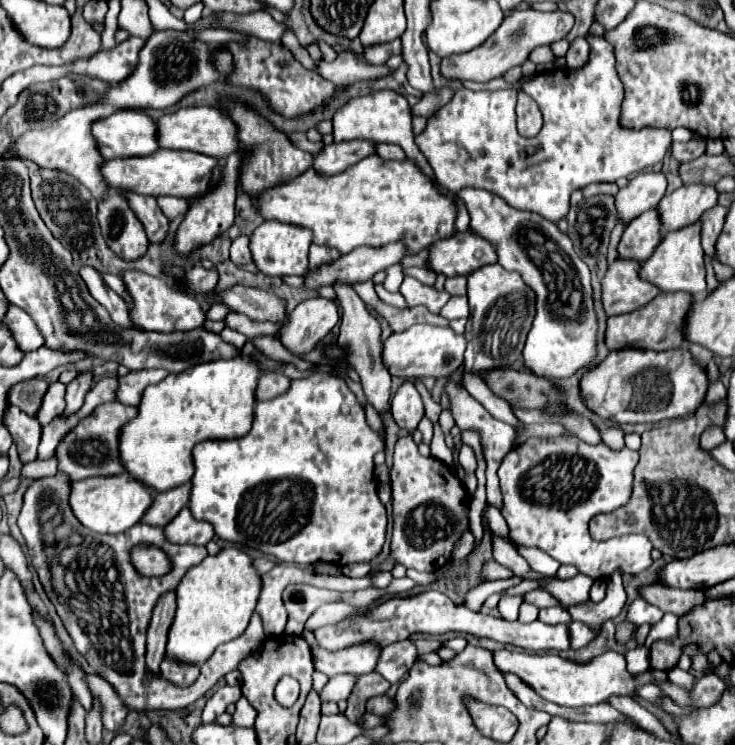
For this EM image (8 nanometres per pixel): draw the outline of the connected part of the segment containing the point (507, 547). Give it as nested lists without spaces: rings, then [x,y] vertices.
[[[493,534],[493,540],[491,540],[491,552],[493,552],[493,558],[507,566],[509,570],[513,570],[515,576],[525,576],[527,580],[541,580],[543,576],[535,574],[529,570],[529,564],[519,556],[519,552],[515,550],[515,546],[507,540],[507,538],[501,538],[499,534]]]

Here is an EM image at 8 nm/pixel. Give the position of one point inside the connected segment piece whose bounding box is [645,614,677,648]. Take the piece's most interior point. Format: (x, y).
(667, 628)

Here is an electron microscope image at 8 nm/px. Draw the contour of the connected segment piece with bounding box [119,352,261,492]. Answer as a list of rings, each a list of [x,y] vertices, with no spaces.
[[[237,354],[227,360],[211,360],[205,364],[197,364],[189,370],[169,374],[159,384],[149,386],[143,392],[143,400],[139,404],[139,416],[123,426],[119,436],[119,450],[123,466],[131,476],[153,488],[155,492],[165,492],[177,488],[193,478],[195,466],[191,450],[195,444],[203,440],[229,440],[235,436],[245,436],[253,424],[255,412],[255,390],[257,380],[261,376],[261,364],[253,354]]]

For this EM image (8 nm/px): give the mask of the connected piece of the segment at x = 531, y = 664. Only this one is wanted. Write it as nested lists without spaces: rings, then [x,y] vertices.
[[[513,650],[493,652],[493,662],[497,664],[499,672],[515,674],[521,680],[525,680],[525,684],[529,684],[543,700],[549,700],[553,704],[567,706],[567,708],[601,704],[601,702],[607,702],[613,694],[635,696],[635,686],[667,678],[667,674],[661,670],[647,670],[645,674],[633,676],[625,668],[625,658],[611,650],[605,652],[603,656],[593,658],[589,664],[575,664],[555,654],[527,654],[527,652],[513,652]]]

